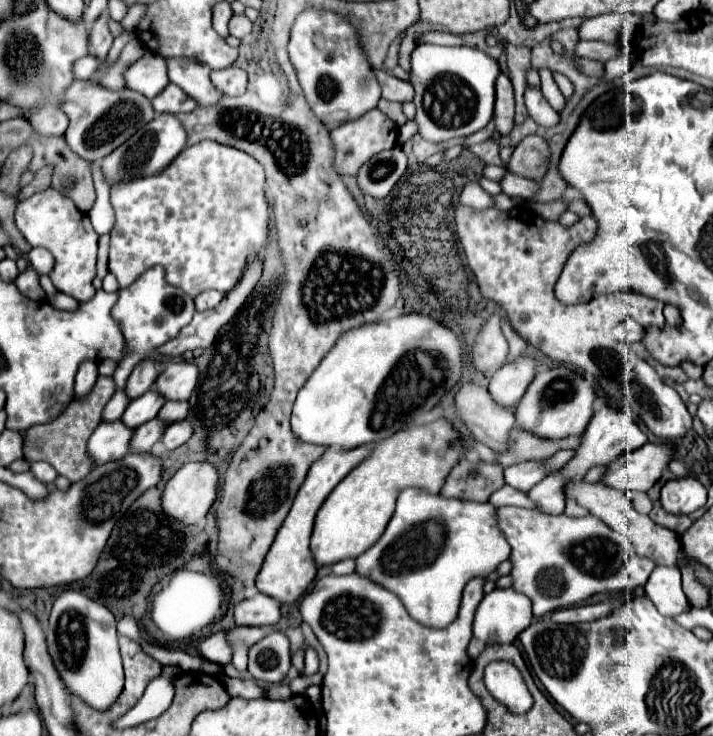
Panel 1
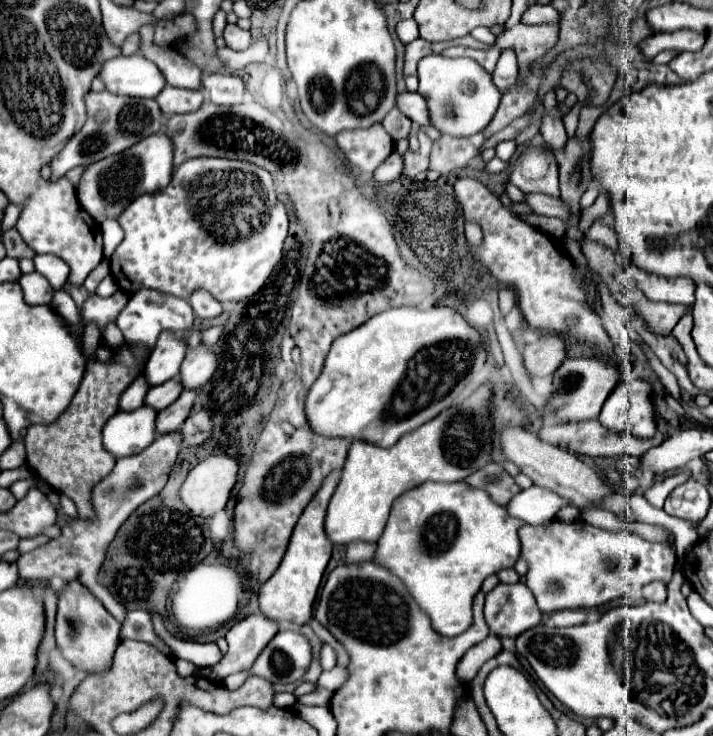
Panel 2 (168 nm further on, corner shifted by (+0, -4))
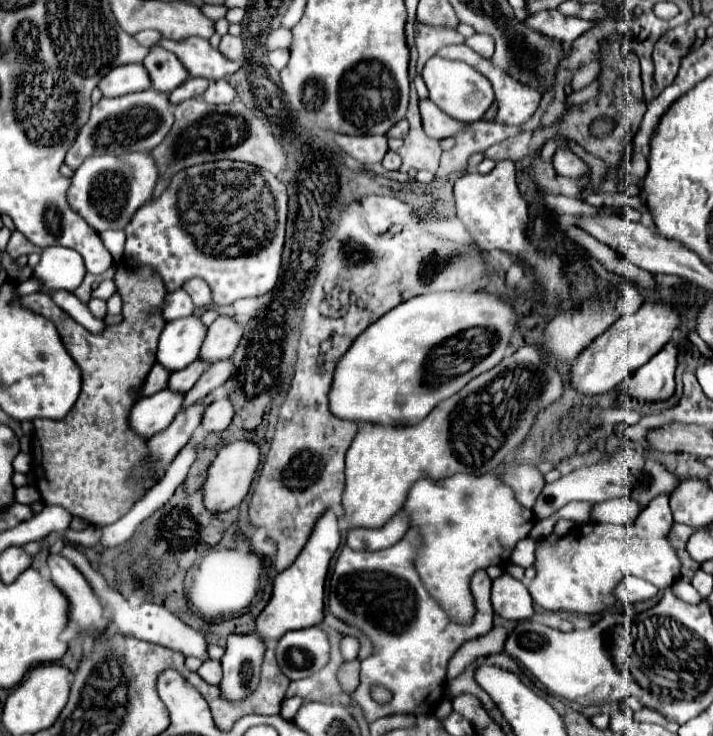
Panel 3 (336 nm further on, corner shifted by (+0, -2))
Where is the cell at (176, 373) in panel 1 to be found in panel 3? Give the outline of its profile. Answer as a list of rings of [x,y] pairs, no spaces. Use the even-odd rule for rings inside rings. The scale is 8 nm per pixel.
[[[219,316],[207,332],[207,338],[203,342],[199,358],[205,358],[207,362],[217,362],[225,360],[233,354],[237,348],[237,342],[241,340],[243,326],[231,318],[231,316]]]

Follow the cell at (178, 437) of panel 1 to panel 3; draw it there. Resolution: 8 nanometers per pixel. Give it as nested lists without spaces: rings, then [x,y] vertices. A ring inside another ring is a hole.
[[[229,398],[217,400],[217,402],[213,402],[211,406],[207,406],[207,410],[205,410],[205,414],[203,414],[201,428],[203,428],[205,432],[225,430],[225,428],[231,424],[233,414],[235,414],[235,408],[233,408],[233,404],[229,402]]]

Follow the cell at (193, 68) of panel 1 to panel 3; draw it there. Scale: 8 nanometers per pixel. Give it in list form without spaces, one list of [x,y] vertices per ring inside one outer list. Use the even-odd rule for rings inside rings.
[[[159,46],[151,48],[143,60],[143,66],[149,74],[151,88],[157,92],[169,92],[173,86],[181,86],[181,82],[185,82],[185,76],[189,76],[177,56]]]

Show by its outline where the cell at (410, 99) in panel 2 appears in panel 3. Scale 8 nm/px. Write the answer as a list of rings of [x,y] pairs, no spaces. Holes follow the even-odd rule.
[[[421,100],[419,110],[421,110],[421,118],[423,118],[423,130],[427,132],[427,136],[431,136],[435,140],[451,138],[451,136],[459,134],[459,130],[465,130],[465,126],[467,126],[465,122],[457,122],[457,120],[449,118],[449,114],[445,114],[441,108],[437,108],[431,100]]]

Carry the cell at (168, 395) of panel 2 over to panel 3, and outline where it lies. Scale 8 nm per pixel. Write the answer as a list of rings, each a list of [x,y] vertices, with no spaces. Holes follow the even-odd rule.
[[[197,358],[193,364],[189,364],[185,370],[177,370],[171,374],[169,378],[169,388],[175,390],[175,392],[187,392],[189,388],[195,386],[197,378],[201,378],[201,374],[209,368],[209,362]]]

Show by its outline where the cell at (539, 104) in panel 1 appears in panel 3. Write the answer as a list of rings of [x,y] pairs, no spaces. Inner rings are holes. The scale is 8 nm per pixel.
[[[559,148],[555,152],[553,166],[555,166],[557,174],[567,176],[567,178],[577,178],[577,180],[589,172],[589,166],[577,154],[573,154],[569,148]]]

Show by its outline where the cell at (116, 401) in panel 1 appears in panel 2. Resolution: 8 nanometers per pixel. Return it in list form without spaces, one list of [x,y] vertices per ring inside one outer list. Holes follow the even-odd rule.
[[[139,376],[139,378],[121,394],[121,398],[119,398],[119,410],[121,410],[121,412],[133,412],[135,408],[141,408],[147,390],[149,390],[149,386],[147,386],[145,378]]]

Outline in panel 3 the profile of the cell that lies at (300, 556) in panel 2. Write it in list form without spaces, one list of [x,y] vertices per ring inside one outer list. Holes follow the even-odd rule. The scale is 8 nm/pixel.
[[[327,510],[315,524],[313,534],[305,548],[301,550],[299,558],[281,574],[277,574],[273,582],[273,596],[265,610],[257,616],[255,620],[255,632],[259,638],[269,644],[277,642],[285,632],[289,630],[299,630],[299,628],[309,628],[315,624],[321,624],[325,616],[325,576],[329,570],[329,562],[333,554],[339,548],[339,530],[337,530],[337,516],[333,510]]]

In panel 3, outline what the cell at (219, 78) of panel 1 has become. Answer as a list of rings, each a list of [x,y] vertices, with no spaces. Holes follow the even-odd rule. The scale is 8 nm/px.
[[[217,80],[217,82],[209,84],[209,88],[205,90],[205,94],[201,98],[209,104],[229,104],[235,98],[235,90],[231,88],[231,84],[227,80]]]

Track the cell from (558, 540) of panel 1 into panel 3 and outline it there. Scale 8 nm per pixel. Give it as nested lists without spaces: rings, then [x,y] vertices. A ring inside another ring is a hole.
[[[661,494],[657,496],[657,500],[653,498],[653,502],[649,503],[643,514],[637,518],[637,522],[631,526],[587,522],[577,526],[577,536],[575,530],[571,530],[565,538],[561,538],[555,544],[547,544],[541,540],[537,546],[537,562],[535,562],[537,576],[529,586],[529,594],[533,596],[533,602],[537,602],[545,610],[553,610],[553,612],[563,610],[563,612],[585,616],[585,614],[599,614],[605,608],[611,608],[615,604],[613,590],[627,576],[643,578],[653,586],[657,586],[659,590],[675,584],[681,578],[681,560],[675,548],[667,540],[671,526],[673,526],[673,518],[669,510],[669,498]]]

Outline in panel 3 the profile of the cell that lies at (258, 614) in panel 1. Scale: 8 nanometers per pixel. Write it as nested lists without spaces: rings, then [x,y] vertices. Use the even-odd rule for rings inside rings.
[[[231,634],[227,638],[227,652],[221,660],[223,680],[219,682],[223,698],[239,702],[257,688],[263,654],[265,644],[257,634]]]

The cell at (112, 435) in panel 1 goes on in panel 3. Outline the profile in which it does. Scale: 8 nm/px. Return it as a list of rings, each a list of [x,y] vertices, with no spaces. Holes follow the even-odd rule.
[[[169,388],[153,396],[141,398],[131,410],[129,416],[131,428],[143,438],[155,436],[157,432],[165,430],[171,424],[171,420],[183,406],[183,398],[185,396],[181,392],[173,392]]]

